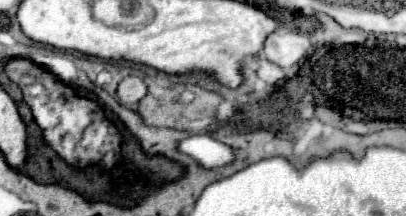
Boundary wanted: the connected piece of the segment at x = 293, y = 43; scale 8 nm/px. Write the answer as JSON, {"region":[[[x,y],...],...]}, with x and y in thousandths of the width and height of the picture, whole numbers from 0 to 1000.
{"region":[[[680,130],[650,194],[645,259],[695,315],[724,306],[739,269],[754,259],[764,222],[764,185],[744,148],[714,148],[700,130]]]}

